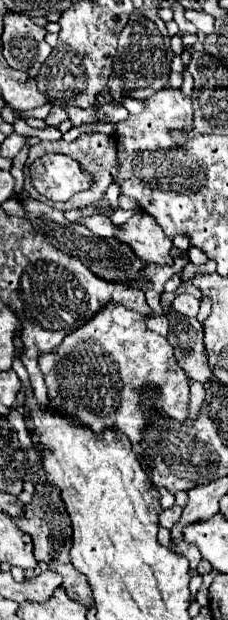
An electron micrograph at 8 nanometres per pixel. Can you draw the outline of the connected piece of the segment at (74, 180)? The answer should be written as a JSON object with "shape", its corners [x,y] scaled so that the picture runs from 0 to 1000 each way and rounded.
{"shape":[[[197,248],[197,252],[180,252],[171,258],[154,258],[136,265],[127,277],[136,277],[145,303],[180,316],[197,316],[197,319],[215,319],[232,326],[294,326],[320,313],[364,310],[364,306],[382,306],[408,297],[408,284],[390,277],[355,274],[338,258],[320,258],[303,252],[276,252],[276,248]]]}

